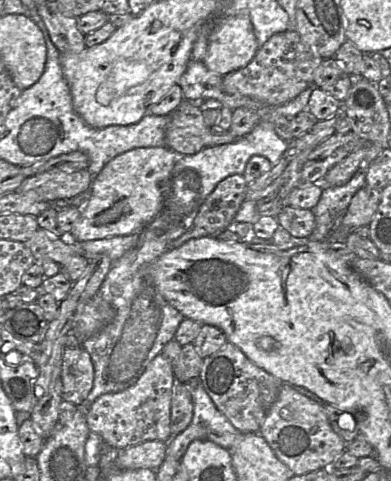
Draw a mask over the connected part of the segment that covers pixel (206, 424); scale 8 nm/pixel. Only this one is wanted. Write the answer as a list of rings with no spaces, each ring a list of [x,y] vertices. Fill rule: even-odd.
[[[199,378],[185,384],[191,393],[193,417],[185,430],[169,440],[167,455],[181,460],[189,444],[197,439],[209,440],[227,450],[231,449],[243,433],[216,407]]]

